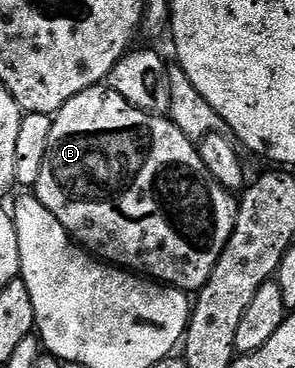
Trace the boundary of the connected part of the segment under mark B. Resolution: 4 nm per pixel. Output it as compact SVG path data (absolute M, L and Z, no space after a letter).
M99 85L84 89L84 93L76 93L72 101L68 101L53 116L50 132L46 135L46 152L42 155L42 164L38 167L38 200L64 225L70 238L81 245L91 255L99 258L104 263L133 271L143 277L149 277L167 287L177 287L180 291L197 293L205 285L212 269L216 269L216 261L220 261L220 253L224 253L224 245L232 237L234 222L238 216L238 205L235 196L225 191L218 182L204 169L204 161L200 161L200 153L195 140L184 137L180 129L168 117L149 115L146 111L136 109L120 93L113 91L109 85Z

